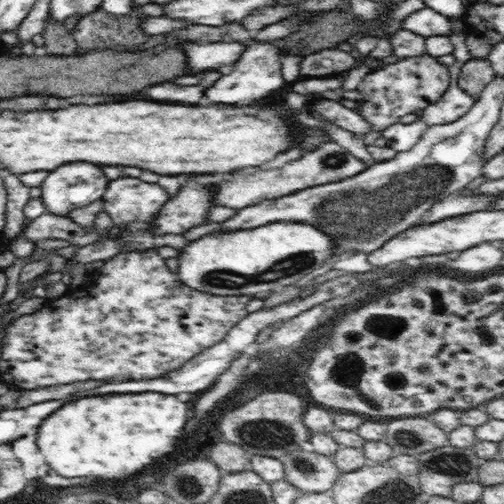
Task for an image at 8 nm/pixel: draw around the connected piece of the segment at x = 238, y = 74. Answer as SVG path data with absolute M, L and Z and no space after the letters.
M227 23L222 26L228 39L240 43L246 43L248 50L235 62L234 66L224 73L222 78L210 88L206 90L206 98L212 102L222 102L222 104L236 104L236 106L250 106L256 100L270 96L272 92L280 90L286 82L282 76L281 60L284 53L280 52L274 44L255 42L251 40L251 34L245 30L240 23Z

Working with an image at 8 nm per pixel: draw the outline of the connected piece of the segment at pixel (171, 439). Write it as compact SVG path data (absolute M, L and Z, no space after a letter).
M140 392L140 394L102 394L66 402L50 414L36 430L36 442L48 466L66 478L98 476L102 480L118 480L130 476L146 466L160 462L174 452L176 440L182 436L186 424L186 404L172 394Z

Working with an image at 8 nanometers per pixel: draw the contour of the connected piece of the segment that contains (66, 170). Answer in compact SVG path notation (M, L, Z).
M64 164L64 168L49 171L49 175L41 184L41 197L48 213L62 216L68 210L82 208L101 199L109 182L98 164Z

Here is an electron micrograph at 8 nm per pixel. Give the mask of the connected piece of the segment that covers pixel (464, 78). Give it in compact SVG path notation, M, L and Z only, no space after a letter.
M472 58L460 68L458 87L477 101L484 88L495 80L496 76L487 58Z

